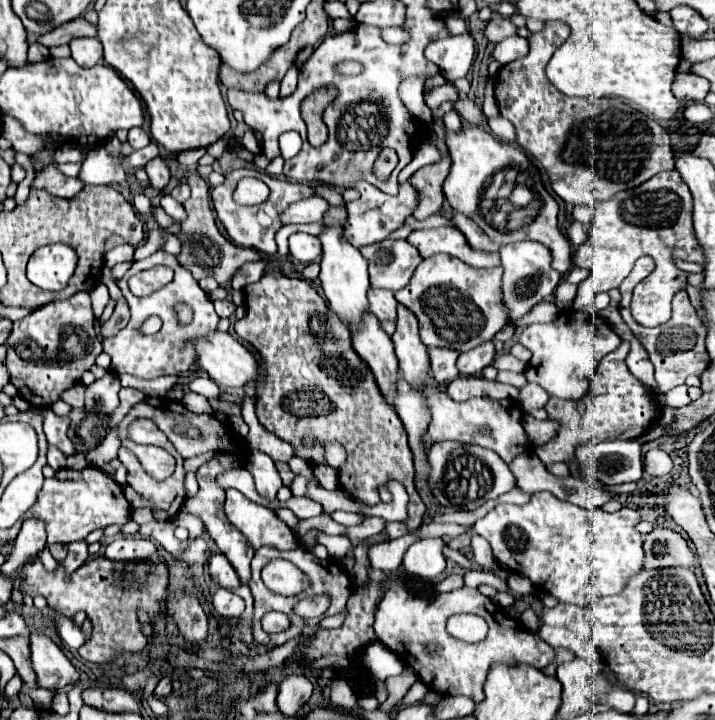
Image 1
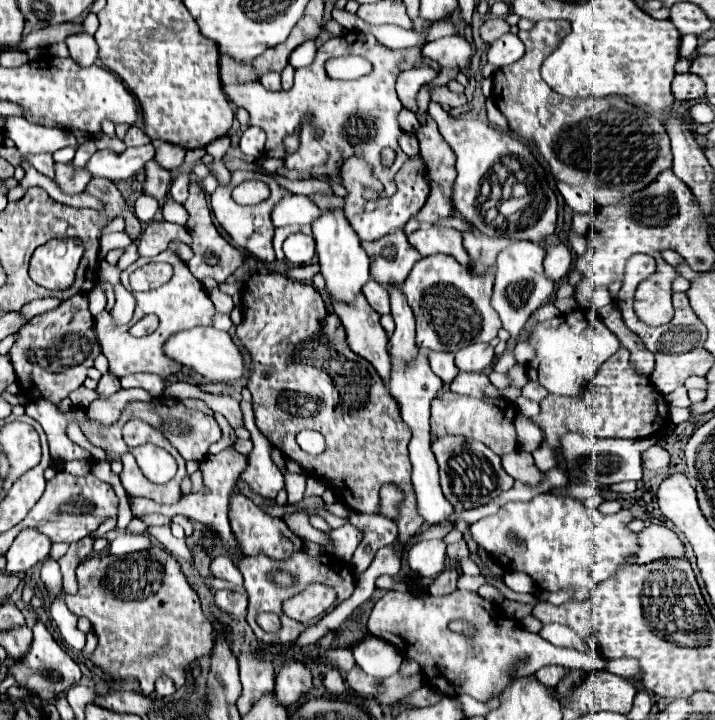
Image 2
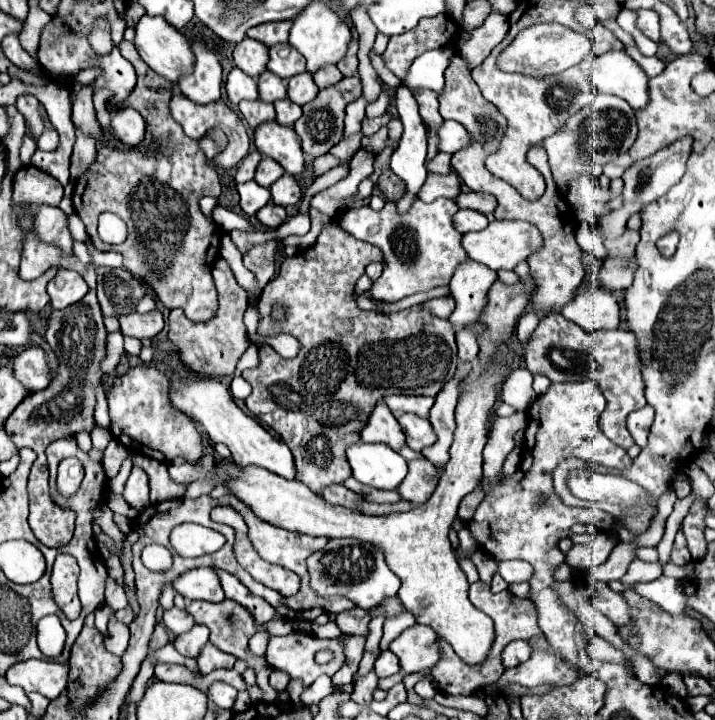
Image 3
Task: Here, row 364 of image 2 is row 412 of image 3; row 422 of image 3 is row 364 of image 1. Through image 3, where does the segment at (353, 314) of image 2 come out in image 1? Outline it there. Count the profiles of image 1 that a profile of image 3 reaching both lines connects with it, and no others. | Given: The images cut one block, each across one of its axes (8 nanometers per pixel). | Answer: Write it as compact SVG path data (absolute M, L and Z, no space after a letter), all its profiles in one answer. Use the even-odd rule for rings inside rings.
M366 314L360 328L354 330L352 348L368 364L382 396L390 404L390 394L396 394L398 384L398 358L392 340L374 314Z

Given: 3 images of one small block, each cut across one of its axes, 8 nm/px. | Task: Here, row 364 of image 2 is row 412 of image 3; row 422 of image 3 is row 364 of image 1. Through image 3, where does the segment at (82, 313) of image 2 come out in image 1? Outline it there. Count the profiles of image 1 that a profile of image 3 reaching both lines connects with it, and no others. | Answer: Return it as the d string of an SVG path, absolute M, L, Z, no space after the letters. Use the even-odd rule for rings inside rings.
M80 291L72 298L52 300L26 318L12 322L4 346L4 364L10 372L10 384L18 388L18 394L32 402L34 408L54 404L64 390L72 388L82 378L84 370L94 366L96 356L102 352L102 342L94 330L90 294Z

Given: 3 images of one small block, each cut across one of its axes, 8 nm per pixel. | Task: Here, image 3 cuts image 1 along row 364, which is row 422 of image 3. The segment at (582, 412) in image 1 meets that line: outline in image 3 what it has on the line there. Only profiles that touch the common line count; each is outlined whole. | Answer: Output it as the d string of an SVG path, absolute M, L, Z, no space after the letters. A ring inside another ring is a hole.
M546 314L540 318L532 338L524 344L524 360L530 372L544 374L552 382L594 380L606 398L606 410L600 414L602 432L624 450L634 446L634 440L626 428L626 416L646 406L642 360L638 356L634 332L600 330L590 334L564 320L562 314Z

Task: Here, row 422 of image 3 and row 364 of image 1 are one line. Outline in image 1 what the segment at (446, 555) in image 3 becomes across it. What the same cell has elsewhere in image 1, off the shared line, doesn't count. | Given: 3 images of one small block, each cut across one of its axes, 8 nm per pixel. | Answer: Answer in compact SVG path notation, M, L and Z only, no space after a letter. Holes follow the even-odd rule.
M486 342L468 352L462 352L456 366L462 376L474 376L474 374L482 372L486 366L490 366L492 360L494 360L494 346L492 346L492 342Z

